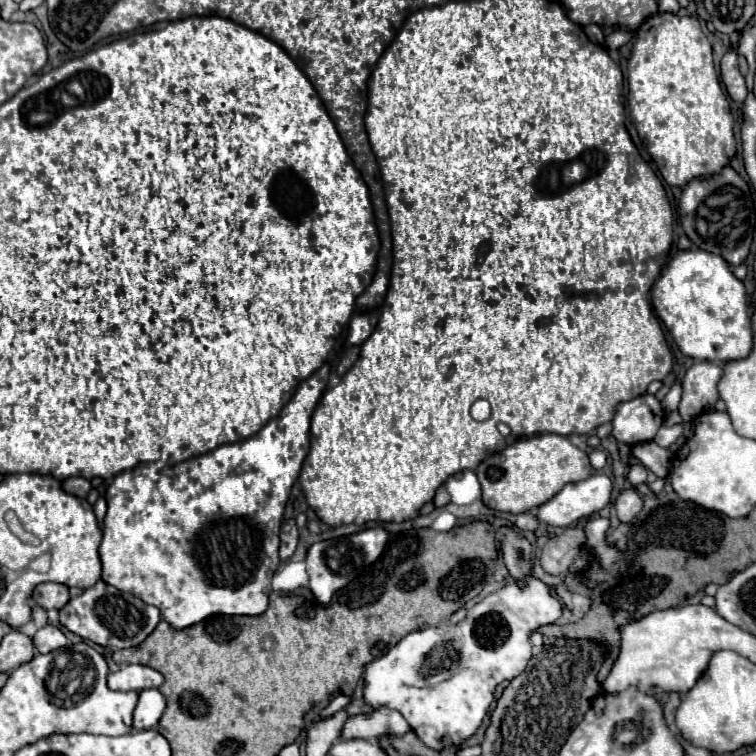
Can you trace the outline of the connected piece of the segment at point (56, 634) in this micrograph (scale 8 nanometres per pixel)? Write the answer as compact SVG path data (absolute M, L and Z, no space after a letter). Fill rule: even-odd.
M45 625L35 633L33 643L35 643L35 649L39 653L51 653L51 651L57 651L57 649L65 647L67 645L67 637L59 627Z

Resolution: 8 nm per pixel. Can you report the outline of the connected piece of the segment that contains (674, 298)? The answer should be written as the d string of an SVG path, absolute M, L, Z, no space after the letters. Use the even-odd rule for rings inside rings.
M685 249L677 251L673 259L663 267L659 279L651 287L651 303L655 303L655 313L671 331L671 337L679 349L701 361L719 361L727 363L733 359L747 357L753 347L753 330L750 316L747 315L747 298L745 285L733 275L729 263L721 255L713 255L703 249Z

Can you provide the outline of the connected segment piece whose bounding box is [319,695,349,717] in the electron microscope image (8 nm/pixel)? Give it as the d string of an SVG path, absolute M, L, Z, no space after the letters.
M337 695L337 697L329 703L329 707L321 711L321 715L319 715L319 717L329 717L329 715L333 715L335 711L343 709L347 703L349 703L349 697L345 697L345 695Z

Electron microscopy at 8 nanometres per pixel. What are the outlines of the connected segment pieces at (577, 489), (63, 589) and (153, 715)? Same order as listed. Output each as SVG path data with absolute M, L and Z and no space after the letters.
M595 473L583 481L565 485L551 501L537 509L537 519L545 525L565 527L591 517L611 501L613 483L605 473Z
M41 583L41 585L37 585L37 589L33 593L33 599L35 599L37 605L41 605L41 607L45 607L49 611L49 609L65 607L71 597L69 597L69 587L67 585Z
M159 689L141 691L139 703L137 703L135 713L133 713L133 727L137 731L157 727L163 711L165 711L165 697L159 693Z

